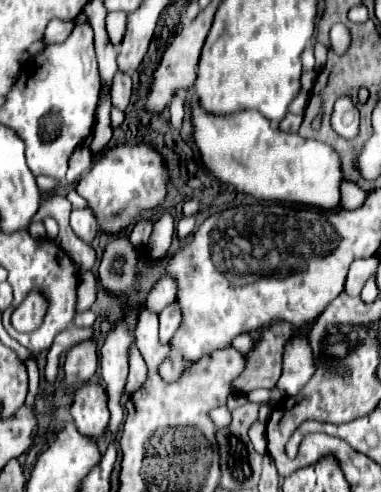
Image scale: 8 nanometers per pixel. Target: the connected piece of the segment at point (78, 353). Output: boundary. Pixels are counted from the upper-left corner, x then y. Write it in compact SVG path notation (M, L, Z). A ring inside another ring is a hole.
M84 340L68 350L66 362L62 366L62 386L86 384L98 368L98 346L92 340Z

